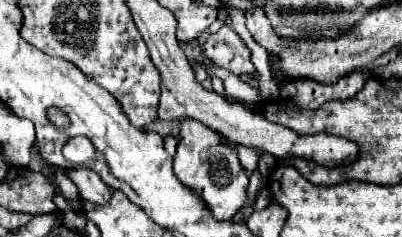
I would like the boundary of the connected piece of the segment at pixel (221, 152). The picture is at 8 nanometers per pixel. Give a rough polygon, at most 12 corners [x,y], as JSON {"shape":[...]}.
{"shape":[[180,124],[174,172],[218,220],[246,202],[248,174],[222,134]]}

